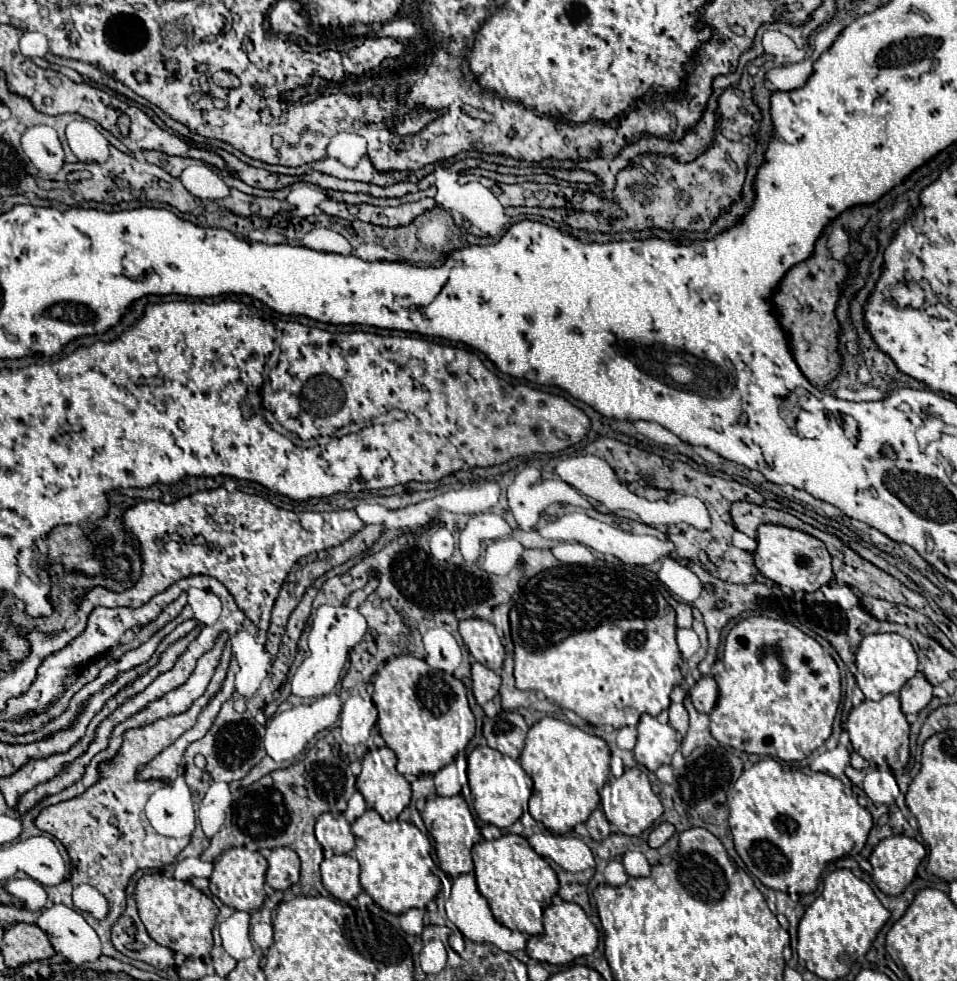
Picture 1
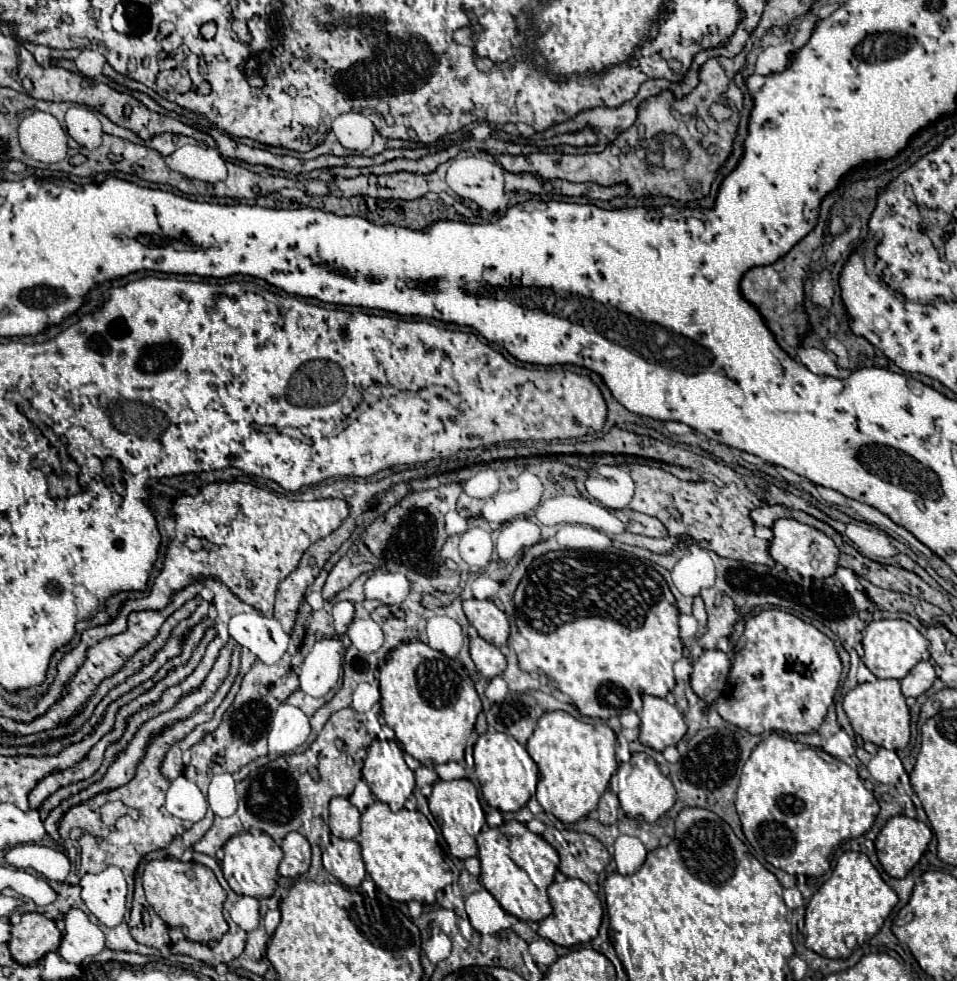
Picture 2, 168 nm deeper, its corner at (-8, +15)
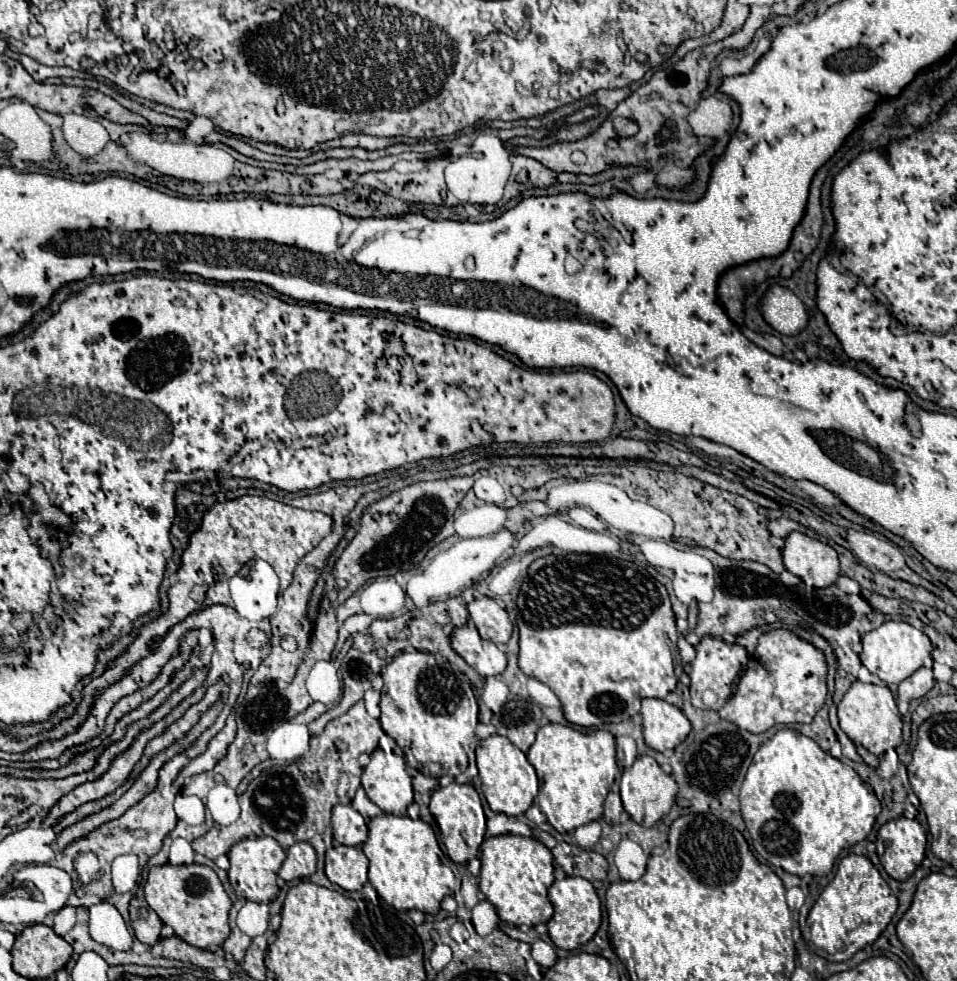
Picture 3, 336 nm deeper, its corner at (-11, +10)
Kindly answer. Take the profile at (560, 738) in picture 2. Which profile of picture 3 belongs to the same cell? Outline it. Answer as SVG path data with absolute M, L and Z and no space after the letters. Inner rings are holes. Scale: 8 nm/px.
M550 722L540 726L536 742L530 746L526 756L540 780L538 806L542 810L532 805L525 813L530 821L538 825L548 818L558 832L572 832L582 824L602 818L604 798L618 772L616 742L608 730L576 730Z

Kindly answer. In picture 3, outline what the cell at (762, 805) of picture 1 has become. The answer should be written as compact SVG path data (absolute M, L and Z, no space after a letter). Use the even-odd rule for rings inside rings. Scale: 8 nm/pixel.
M792 728L778 730L756 752L740 788L742 818L756 852L794 876L826 876L842 850L862 842L882 806L866 782Z

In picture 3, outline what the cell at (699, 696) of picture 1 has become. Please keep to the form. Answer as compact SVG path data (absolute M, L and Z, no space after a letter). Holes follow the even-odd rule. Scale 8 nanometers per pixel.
M702 638L702 642L696 646L696 658L690 662L690 696L692 696L692 706L694 708L712 708L712 710L720 710L724 706L724 702L730 698L732 688L736 684L736 680L740 678L744 666L746 666L748 654L746 648L738 646L738 644L726 644L720 638ZM706 690L712 690L716 694L716 704L708 706L704 704L702 696Z

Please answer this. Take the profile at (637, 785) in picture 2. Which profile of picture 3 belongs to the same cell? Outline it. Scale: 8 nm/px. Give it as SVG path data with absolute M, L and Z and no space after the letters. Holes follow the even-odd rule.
M638 756L636 762L630 768L626 768L624 776L620 778L620 796L624 810L640 826L654 826L656 822L660 822L670 812L676 794L678 794L678 786L674 778L668 776L652 756Z

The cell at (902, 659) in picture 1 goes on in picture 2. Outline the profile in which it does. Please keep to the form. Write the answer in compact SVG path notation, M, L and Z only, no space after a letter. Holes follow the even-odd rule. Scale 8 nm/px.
M885 619L873 621L863 631L863 657L861 661L869 667L869 671L879 679L903 679L923 657L929 641L909 623L903 619Z

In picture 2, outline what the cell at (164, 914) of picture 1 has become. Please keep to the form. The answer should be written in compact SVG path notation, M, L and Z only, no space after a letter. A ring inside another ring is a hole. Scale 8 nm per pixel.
M157 859L145 865L143 889L149 905L169 925L185 933L187 939L197 943L219 941L227 933L227 921L223 919L223 903L227 893L219 885L215 873L195 861L183 863L177 859Z

